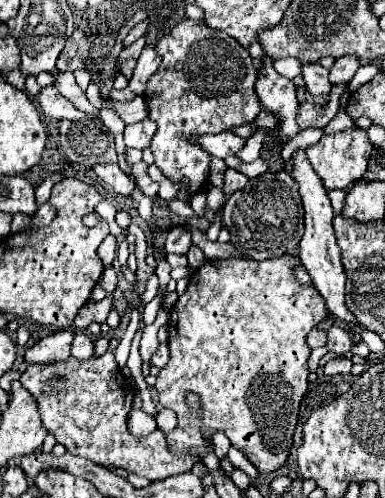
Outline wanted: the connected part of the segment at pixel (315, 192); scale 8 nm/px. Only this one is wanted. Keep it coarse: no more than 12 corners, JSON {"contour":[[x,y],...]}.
{"contour":[[303,150],[291,176],[305,208],[299,256],[337,320],[345,268],[333,234],[333,208]]}

